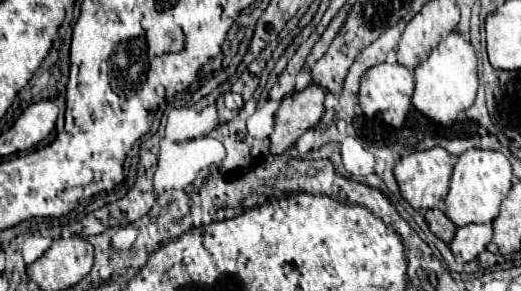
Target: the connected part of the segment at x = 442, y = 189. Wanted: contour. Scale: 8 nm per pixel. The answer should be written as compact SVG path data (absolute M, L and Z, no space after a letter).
M432 147L424 151L414 150L396 163L394 175L396 175L402 197L414 209L434 209L440 205L440 201L446 199L450 177L452 177L452 157L442 147Z

